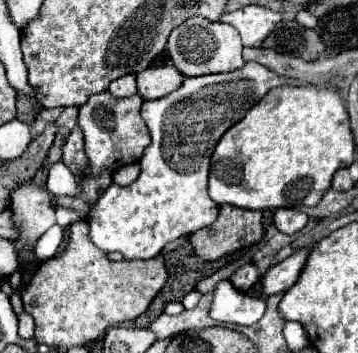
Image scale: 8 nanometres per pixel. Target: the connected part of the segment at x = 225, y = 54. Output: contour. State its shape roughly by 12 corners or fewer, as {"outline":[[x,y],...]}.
{"outline":[[199,16],[167,42],[183,76],[239,70],[239,32]]}

